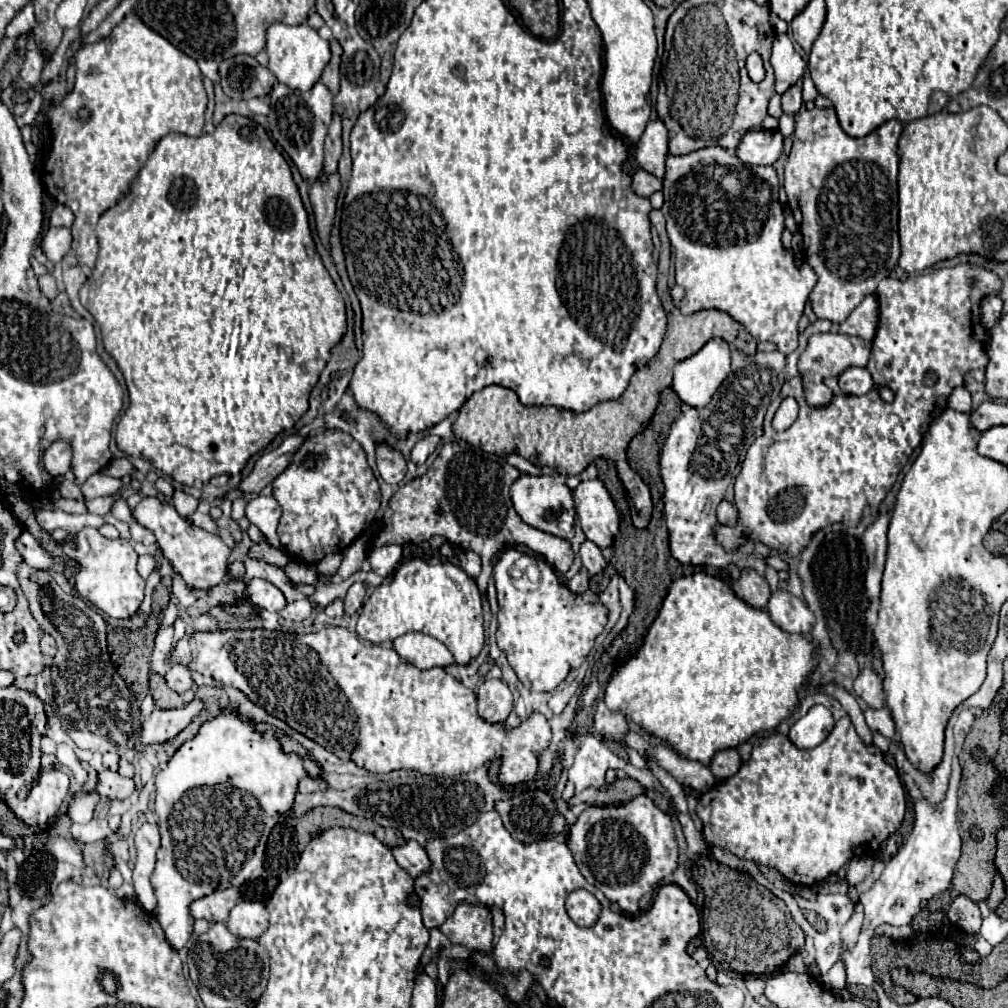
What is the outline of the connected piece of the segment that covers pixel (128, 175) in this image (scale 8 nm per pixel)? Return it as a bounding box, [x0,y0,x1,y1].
[40,12,206,268]

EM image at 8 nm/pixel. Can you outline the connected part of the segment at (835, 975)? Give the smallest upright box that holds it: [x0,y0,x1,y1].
[820,960,846,993]

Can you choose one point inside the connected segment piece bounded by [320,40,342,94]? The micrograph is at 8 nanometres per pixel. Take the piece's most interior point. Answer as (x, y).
(330, 77)

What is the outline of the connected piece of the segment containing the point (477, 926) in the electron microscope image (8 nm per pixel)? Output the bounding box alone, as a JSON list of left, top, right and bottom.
[440,904,492,950]

